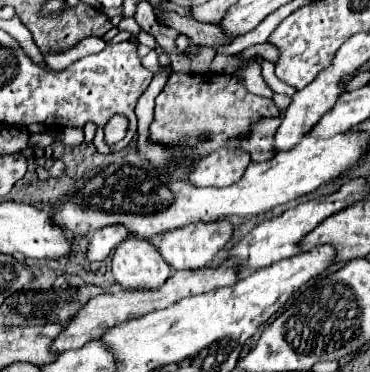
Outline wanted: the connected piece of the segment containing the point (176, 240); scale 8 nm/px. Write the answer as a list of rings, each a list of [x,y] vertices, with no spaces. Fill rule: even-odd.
[[[219,218],[215,222],[193,222],[167,232],[157,250],[161,252],[165,262],[177,270],[201,268],[201,266],[207,266],[213,260],[213,256],[231,240],[233,230],[235,230],[235,224],[231,224],[229,218]]]

